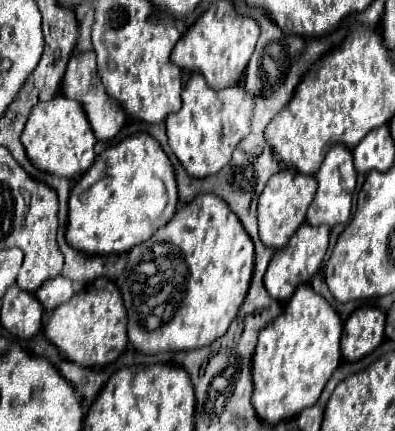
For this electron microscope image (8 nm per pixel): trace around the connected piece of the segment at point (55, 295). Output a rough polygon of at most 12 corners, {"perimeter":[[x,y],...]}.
{"perimeter":[[55,277],[43,283],[35,297],[53,311],[73,295],[71,281]]}

